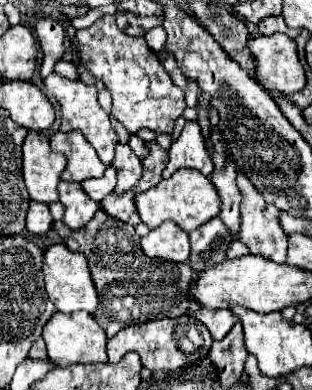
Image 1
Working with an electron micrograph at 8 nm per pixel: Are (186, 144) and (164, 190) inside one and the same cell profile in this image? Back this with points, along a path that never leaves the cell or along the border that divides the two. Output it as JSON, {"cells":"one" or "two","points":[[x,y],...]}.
{"cells":"two","points":[[163,179],[170,178],[172,174],[175,174],[178,170],[181,170],[182,168],[198,170],[198,172],[201,172],[204,176],[210,177]]}

